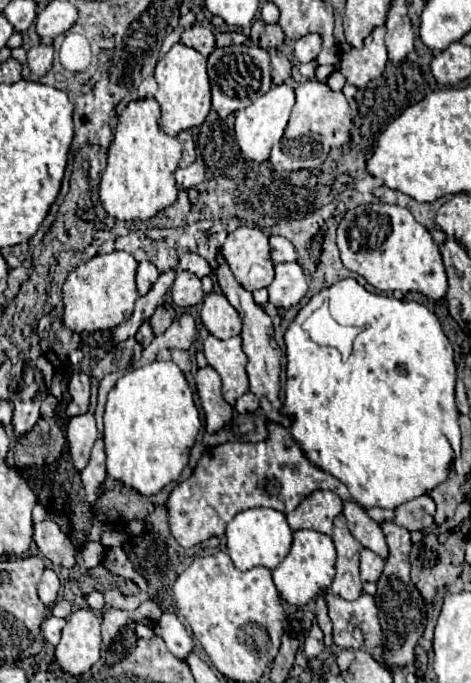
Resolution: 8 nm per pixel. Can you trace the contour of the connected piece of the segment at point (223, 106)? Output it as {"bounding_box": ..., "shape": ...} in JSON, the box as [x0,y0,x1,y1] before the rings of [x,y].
{"bounding_box":[207,43,271,119],"shape":[[[253,43],[231,45],[223,49],[215,49],[207,59],[207,73],[211,81],[211,103],[221,119],[227,115],[249,107],[257,97],[271,89],[271,67],[269,53]]]}

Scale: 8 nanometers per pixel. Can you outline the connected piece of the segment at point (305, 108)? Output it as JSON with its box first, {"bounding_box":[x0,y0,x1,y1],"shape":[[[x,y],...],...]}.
{"bounding_box":[269,81,353,171],"shape":[[[321,81],[301,83],[295,89],[295,97],[297,97],[297,101],[291,111],[291,119],[285,129],[285,135],[283,135],[281,143],[271,151],[271,159],[269,159],[277,171],[319,167],[327,159],[327,155],[333,147],[343,147],[349,141],[349,131],[353,125],[351,109],[345,95],[331,91]]]}

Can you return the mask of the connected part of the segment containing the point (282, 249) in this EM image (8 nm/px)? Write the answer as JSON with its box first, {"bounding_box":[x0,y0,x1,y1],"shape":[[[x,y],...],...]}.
{"bounding_box":[271,235,297,265],"shape":[[[271,235],[271,259],[275,265],[279,263],[291,263],[291,261],[297,261],[297,255],[295,255],[295,247],[289,239],[285,237],[277,237],[277,235]]]}

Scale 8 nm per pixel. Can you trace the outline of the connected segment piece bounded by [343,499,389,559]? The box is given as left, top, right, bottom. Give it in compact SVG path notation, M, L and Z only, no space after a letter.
M353 499L351 501L345 501L343 503L343 515L347 519L347 527L351 531L351 535L367 549L375 551L377 555L381 555L383 559L387 559L389 555L389 549L387 549L387 543L385 543L385 535L381 531L381 525L375 523L367 513L365 509L355 503Z

